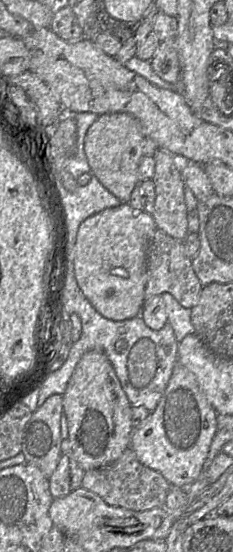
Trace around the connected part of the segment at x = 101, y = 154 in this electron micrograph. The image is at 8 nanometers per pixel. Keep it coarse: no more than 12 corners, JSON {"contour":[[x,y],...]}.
{"contour":[[122,112],[86,133],[90,171],[121,203],[140,183],[145,138]]}

